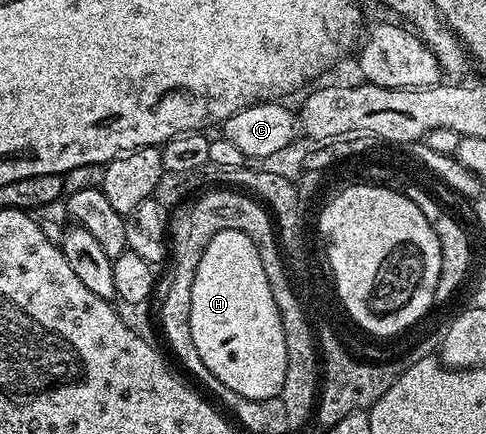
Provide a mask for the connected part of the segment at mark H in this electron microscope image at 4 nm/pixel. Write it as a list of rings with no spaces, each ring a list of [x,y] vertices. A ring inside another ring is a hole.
[[[231,228],[220,230],[220,234],[216,234],[210,239],[208,246],[204,246],[204,254],[200,254],[200,266],[196,266],[196,274],[192,278],[192,318],[190,325],[192,326],[192,339],[196,344],[201,361],[229,389],[236,390],[238,394],[242,394],[244,398],[248,399],[272,399],[281,393],[284,386],[284,370],[288,370],[288,350],[284,350],[284,330],[272,294],[272,286],[268,282],[268,274],[264,274],[264,262],[260,262],[260,250],[256,250],[256,242],[252,242],[252,238],[248,238],[248,234]]]

